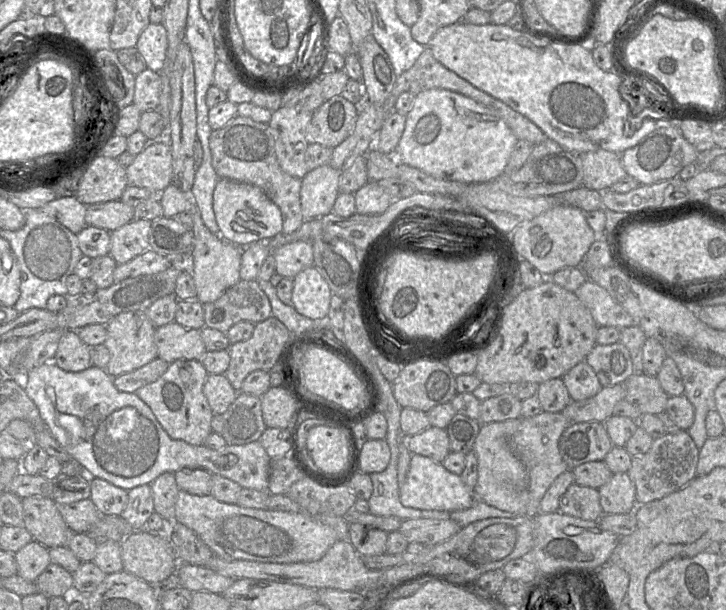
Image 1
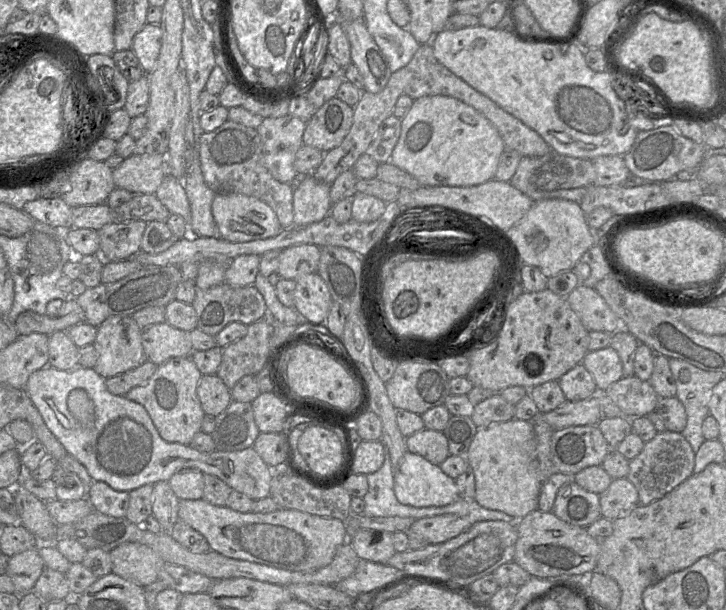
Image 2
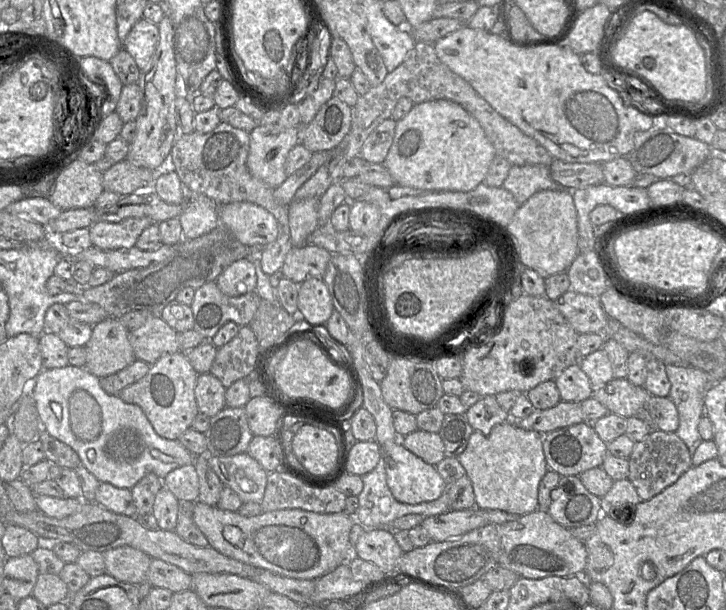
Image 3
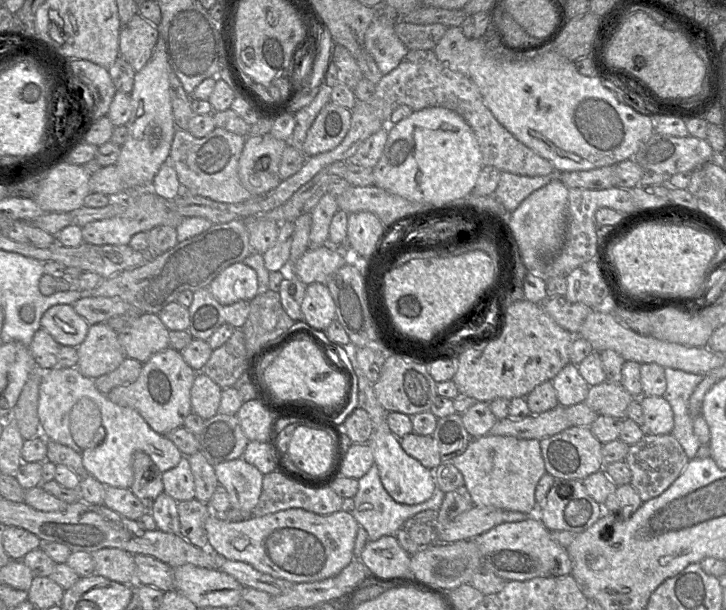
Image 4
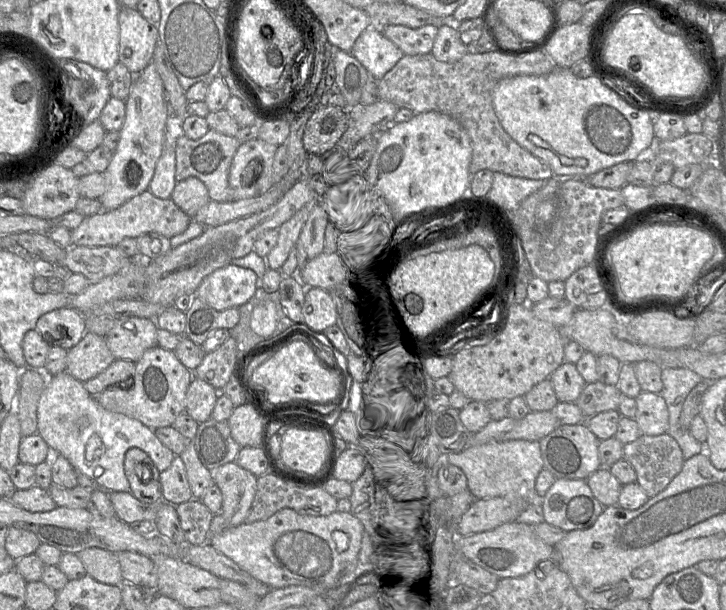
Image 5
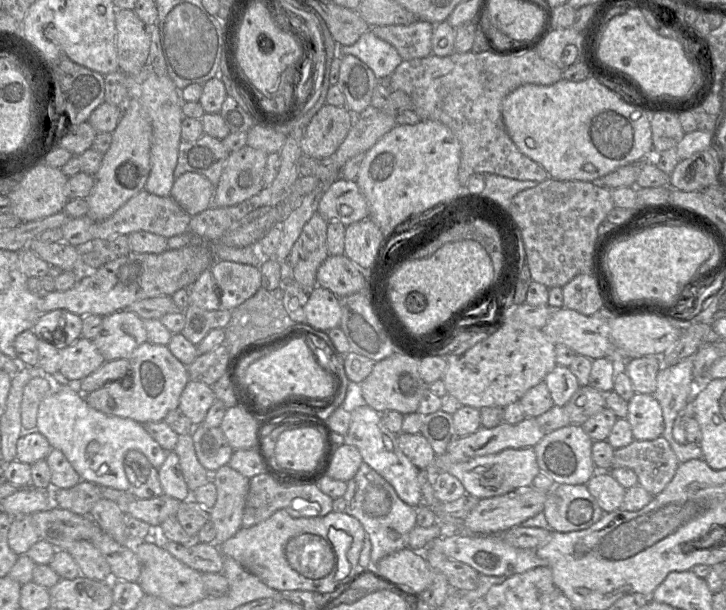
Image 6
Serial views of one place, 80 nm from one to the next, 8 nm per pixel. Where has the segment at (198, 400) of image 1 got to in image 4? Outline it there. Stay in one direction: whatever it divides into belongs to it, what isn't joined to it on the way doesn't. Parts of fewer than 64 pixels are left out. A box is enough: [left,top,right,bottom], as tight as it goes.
[106,347,196,435]

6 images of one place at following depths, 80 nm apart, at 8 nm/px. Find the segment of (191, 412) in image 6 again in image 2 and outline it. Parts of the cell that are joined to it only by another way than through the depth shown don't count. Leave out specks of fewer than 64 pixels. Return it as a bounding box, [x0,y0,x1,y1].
[197,374,232,416]

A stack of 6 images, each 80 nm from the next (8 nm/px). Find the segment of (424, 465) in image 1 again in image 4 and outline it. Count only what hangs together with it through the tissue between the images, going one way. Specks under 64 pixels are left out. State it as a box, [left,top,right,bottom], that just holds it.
[367,429,436,505]

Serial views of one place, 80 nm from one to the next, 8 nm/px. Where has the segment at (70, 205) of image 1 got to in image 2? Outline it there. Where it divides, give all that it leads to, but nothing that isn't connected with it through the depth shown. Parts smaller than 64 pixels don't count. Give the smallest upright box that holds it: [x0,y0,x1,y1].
[22,197,72,228]

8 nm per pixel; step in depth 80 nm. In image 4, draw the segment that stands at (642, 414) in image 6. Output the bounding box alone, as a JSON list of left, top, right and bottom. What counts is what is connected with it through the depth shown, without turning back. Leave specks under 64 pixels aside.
[639,395,674,435]

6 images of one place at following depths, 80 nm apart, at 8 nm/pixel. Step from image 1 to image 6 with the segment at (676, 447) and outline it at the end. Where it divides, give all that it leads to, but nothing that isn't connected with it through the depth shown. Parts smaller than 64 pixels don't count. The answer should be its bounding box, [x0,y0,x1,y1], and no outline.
[611,437,680,496]

